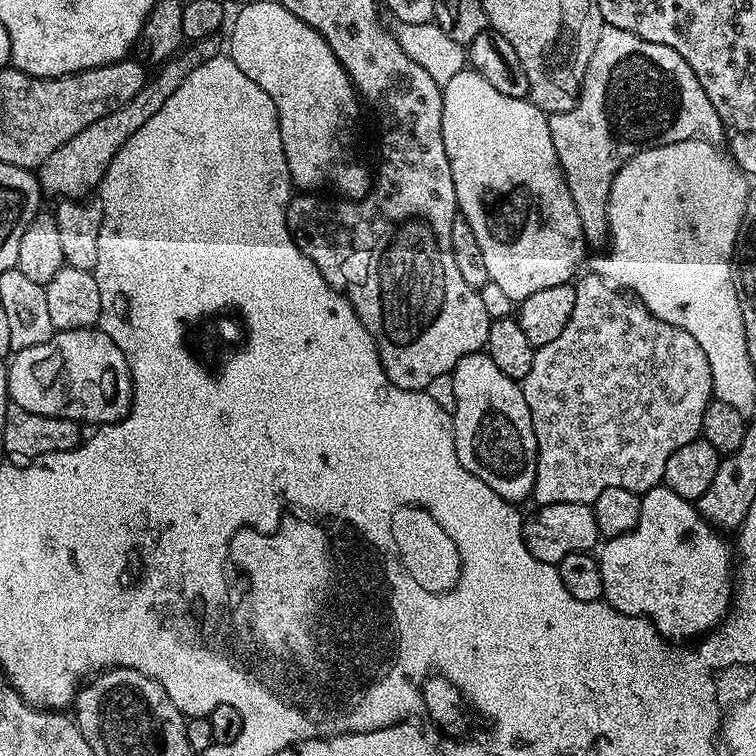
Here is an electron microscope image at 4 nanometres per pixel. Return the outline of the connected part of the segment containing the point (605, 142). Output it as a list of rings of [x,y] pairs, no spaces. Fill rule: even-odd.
[[[604,27],[598,38],[598,46],[594,46],[594,55],[590,58],[590,66],[586,66],[584,85],[580,88],[578,102],[570,110],[565,112],[553,112],[548,116],[550,126],[550,142],[554,142],[554,154],[558,154],[560,168],[564,171],[566,186],[570,190],[570,198],[574,198],[574,210],[578,210],[578,222],[582,222],[582,234],[585,245],[603,245],[608,240],[608,195],[613,178],[618,169],[632,156],[637,156],[645,148],[654,148],[661,144],[671,144],[674,140],[695,140],[697,138],[709,142],[724,140],[724,124],[718,118],[718,110],[714,110],[714,102],[706,98],[706,90],[702,90],[702,82],[690,70],[686,58],[678,54],[678,50],[670,50],[670,46],[662,46],[658,42],[646,42],[646,38],[638,38],[638,34],[630,34],[630,30],[618,30],[617,28]]]

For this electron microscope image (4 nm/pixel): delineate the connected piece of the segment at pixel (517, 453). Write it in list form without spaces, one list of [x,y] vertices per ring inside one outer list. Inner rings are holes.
[[[484,352],[462,358],[450,375],[456,403],[451,417],[458,462],[470,474],[482,478],[502,499],[527,501],[536,481],[536,435],[523,387],[506,378]]]

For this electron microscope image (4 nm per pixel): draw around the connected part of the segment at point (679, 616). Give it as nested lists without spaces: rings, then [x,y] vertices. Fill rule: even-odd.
[[[663,486],[650,489],[640,496],[640,520],[634,530],[605,539],[604,549],[603,544],[599,549],[603,599],[624,616],[647,616],[665,641],[680,642],[676,640],[683,636],[703,637],[720,627],[734,599],[734,552],[720,536],[723,535],[701,516],[693,501]]]

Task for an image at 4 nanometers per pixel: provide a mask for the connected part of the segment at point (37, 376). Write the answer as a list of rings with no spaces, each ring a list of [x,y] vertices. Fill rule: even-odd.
[[[99,327],[66,330],[56,332],[42,346],[30,346],[11,357],[8,394],[11,403],[22,406],[22,410],[103,426],[122,420],[132,409],[132,375],[122,350]]]

